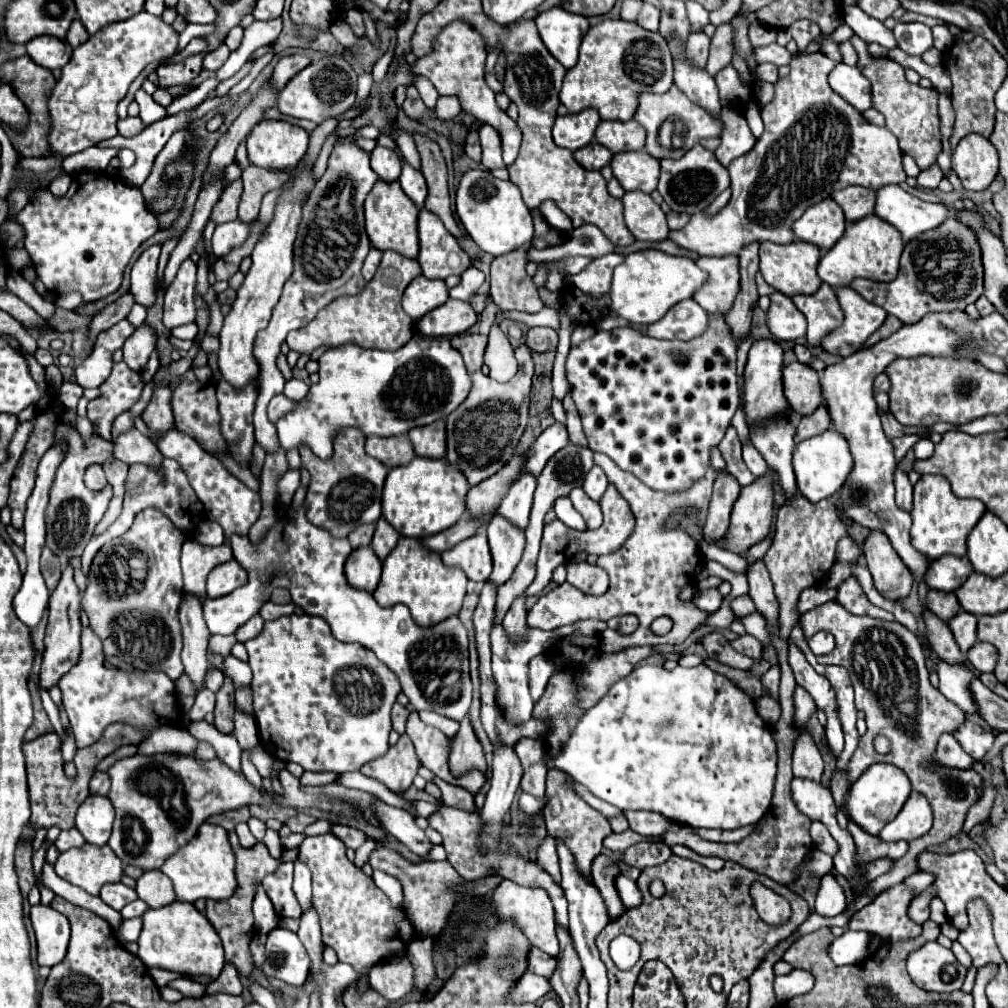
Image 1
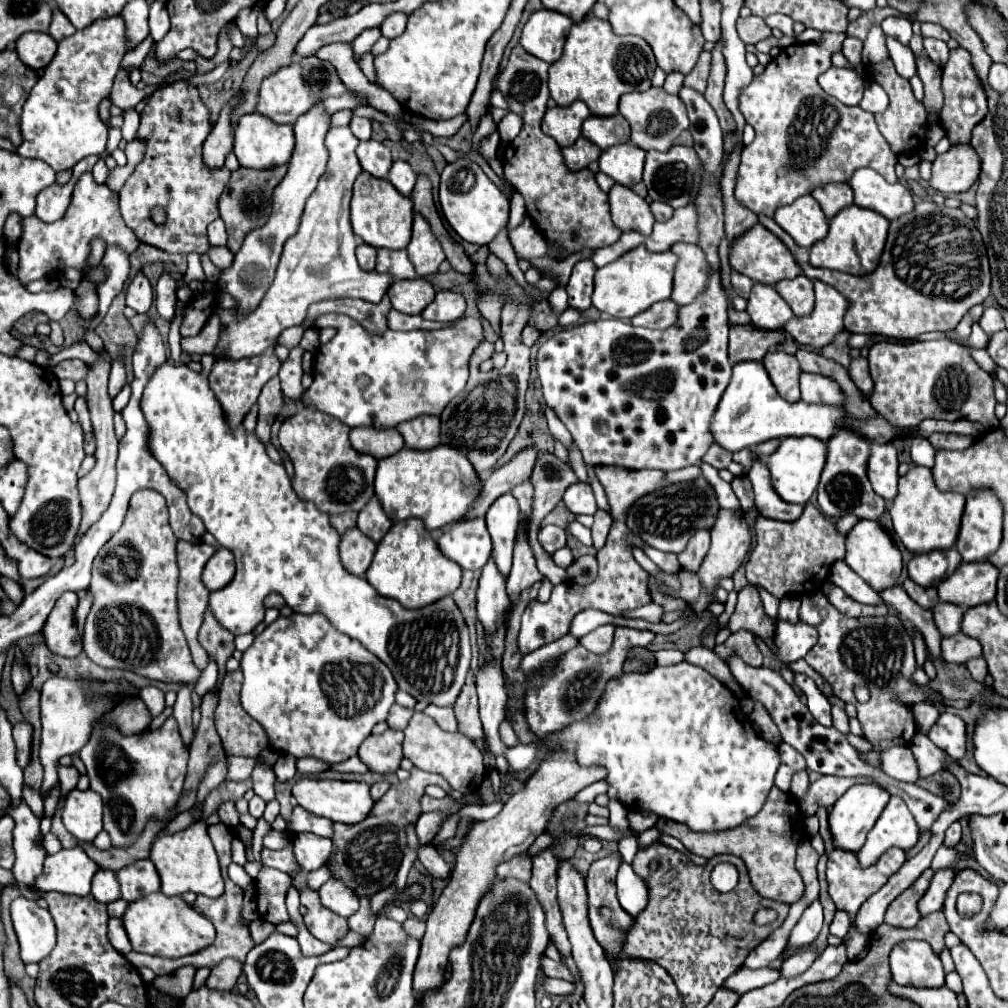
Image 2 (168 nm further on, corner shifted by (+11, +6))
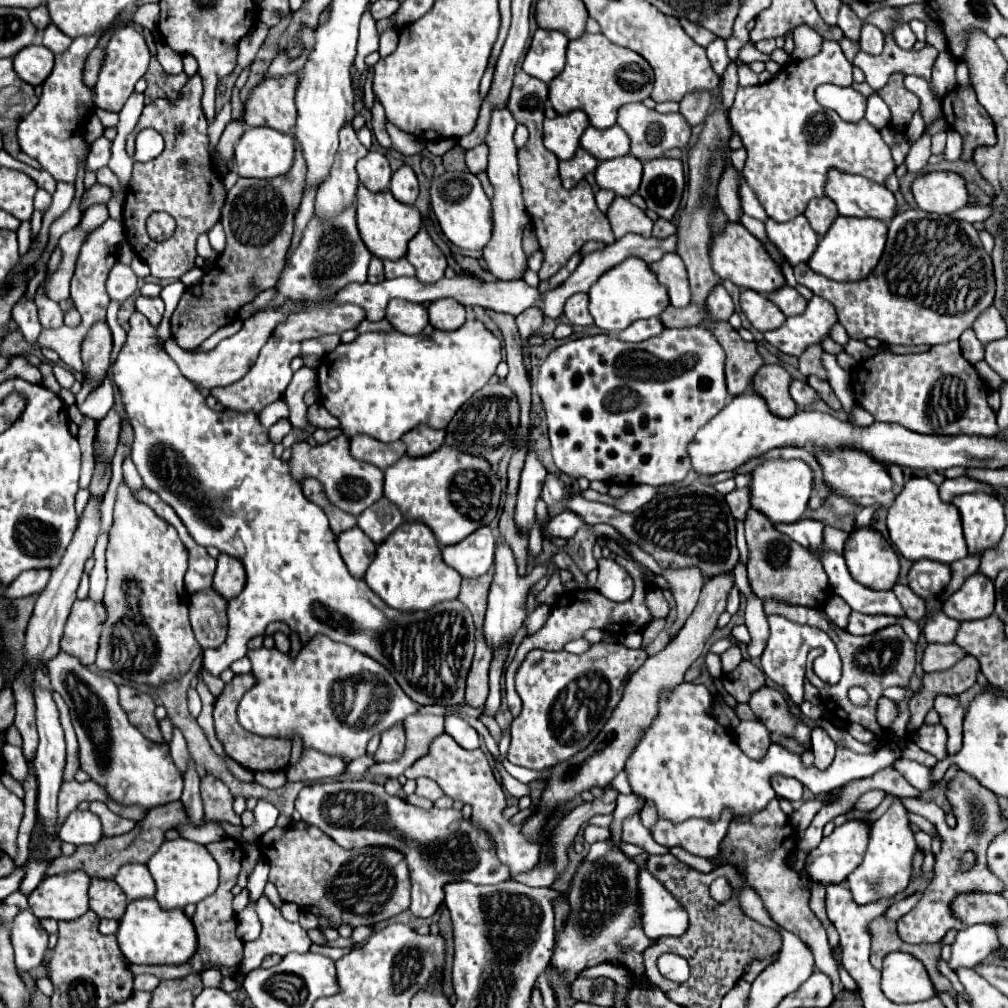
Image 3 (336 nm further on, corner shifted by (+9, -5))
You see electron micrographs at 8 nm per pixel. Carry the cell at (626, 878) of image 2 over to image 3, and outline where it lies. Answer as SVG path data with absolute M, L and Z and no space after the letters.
M638 872L638 912L648 938L680 936L688 928L686 910L674 896L648 872Z

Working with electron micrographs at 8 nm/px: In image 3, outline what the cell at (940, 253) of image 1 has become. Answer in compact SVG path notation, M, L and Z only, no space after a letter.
M920 208L898 212L888 228L888 242L878 266L860 282L834 282L810 270L808 264L794 268L796 280L808 286L814 294L834 304L838 322L846 328L852 340L878 338L888 344L946 344L958 340L960 334L974 324L974 320L992 306L994 300L994 272L988 252L982 248L978 232L972 224L954 220L952 216L930 214Z

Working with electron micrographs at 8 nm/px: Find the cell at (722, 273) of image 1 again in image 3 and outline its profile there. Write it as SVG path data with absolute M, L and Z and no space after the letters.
M664 254L662 260L650 264L658 280L668 288L670 304L684 308L690 304L690 282L686 276L686 264L678 254Z

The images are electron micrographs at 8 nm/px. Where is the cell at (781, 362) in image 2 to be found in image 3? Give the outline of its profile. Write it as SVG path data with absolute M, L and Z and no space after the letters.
M778 364L762 366L754 376L754 390L768 402L768 408L782 418L796 414L796 404L790 396L790 380L792 376L786 368Z

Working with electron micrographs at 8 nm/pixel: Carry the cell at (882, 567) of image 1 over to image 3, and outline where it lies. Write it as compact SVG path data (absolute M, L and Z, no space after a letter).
M870 526L856 528L850 532L850 538L846 540L846 546L844 546L844 560L852 578L870 590L892 590L900 574L898 554L886 542L886 538L880 532L872 530Z

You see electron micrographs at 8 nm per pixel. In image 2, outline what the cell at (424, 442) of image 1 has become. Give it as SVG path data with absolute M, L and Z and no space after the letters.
M420 415L396 427L408 449L434 449L440 445L440 417Z

